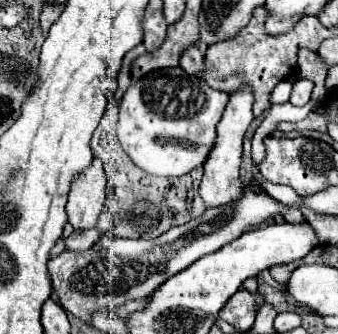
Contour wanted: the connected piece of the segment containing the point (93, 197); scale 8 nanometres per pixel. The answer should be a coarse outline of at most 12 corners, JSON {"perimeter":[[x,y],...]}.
{"perimeter":[[98,156],[68,194],[74,230],[96,226],[106,202]]}

